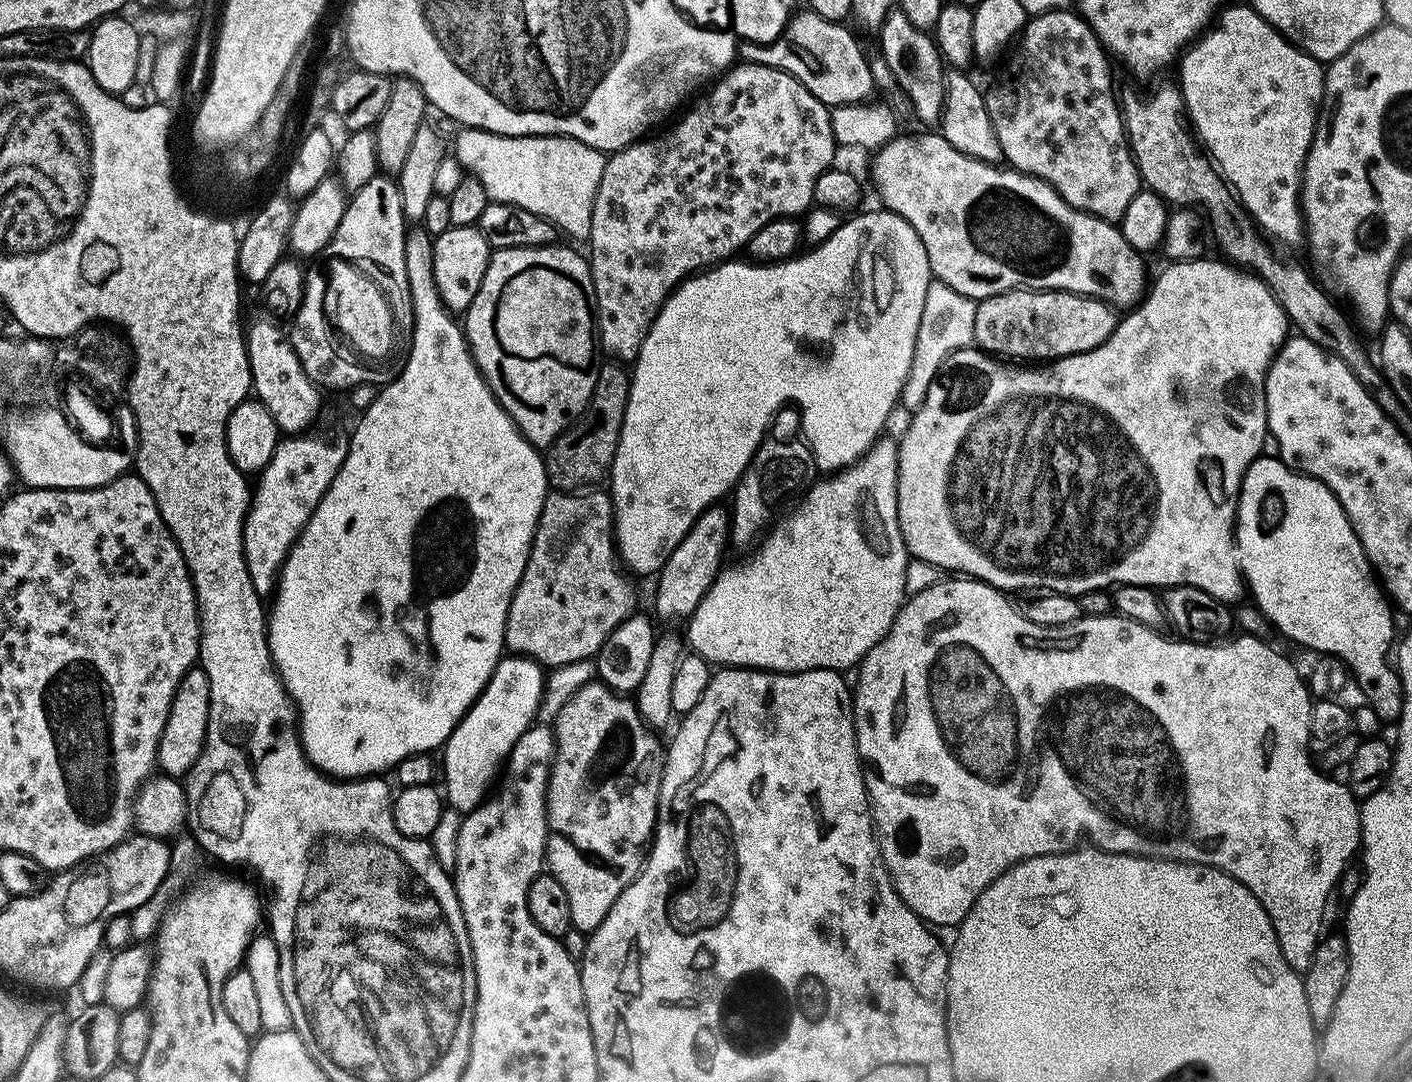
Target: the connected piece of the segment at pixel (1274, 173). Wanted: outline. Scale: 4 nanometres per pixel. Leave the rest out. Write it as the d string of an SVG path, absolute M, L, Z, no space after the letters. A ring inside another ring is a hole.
M1228 6L1221 11L1218 19L1215 21L1214 27L1205 32L1195 44L1191 45L1183 53L1182 59L1178 64L1179 68L1180 88L1184 91L1185 106L1183 105L1183 107L1186 109L1186 115L1194 129L1195 135L1198 137L1199 143L1203 145L1207 155L1214 161L1220 175L1230 185L1233 193L1238 197L1240 203L1244 205L1244 209L1251 214L1265 237L1271 238L1277 245L1289 244L1292 248L1298 247L1299 244L1303 245L1306 240L1306 225L1302 211L1304 167L1306 166L1308 155L1312 149L1312 143L1316 137L1316 126L1320 122L1324 106L1325 65L1315 60L1310 53L1305 52L1298 43L1284 36L1266 18L1260 16L1253 7L1231 8L1231 6Z

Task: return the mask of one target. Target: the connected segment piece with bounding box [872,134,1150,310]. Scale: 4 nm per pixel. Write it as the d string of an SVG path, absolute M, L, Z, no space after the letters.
M943 135L903 136L890 141L886 147L879 149L873 155L876 157L872 160L872 180L876 183L881 198L884 199L883 207L889 212L898 214L906 222L910 222L918 238L922 238L922 246L926 246L926 254L930 254L932 275L937 281L975 302L989 300L1017 290L1073 292L1079 296L1092 296L1095 300L1102 300L1117 310L1131 310L1143 301L1150 284L1150 276L1148 280L1148 272L1144 269L1145 257L1132 250L1126 242L1123 231L1117 225L1109 224L1108 221L1100 220L1082 210L1074 210L1074 206L1067 204L1046 182L1035 180L1032 176L1024 176L1008 166L1000 167L995 164L983 164L980 160L972 160L966 154L954 150L954 146L950 146L950 142L946 142Z

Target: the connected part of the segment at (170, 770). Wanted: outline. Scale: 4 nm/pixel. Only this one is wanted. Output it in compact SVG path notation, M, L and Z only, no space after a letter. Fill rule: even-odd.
M197 666L187 672L180 689L172 703L172 709L166 722L166 730L160 739L160 749L156 755L158 768L165 776L184 778L191 773L192 767L202 758L208 743L208 723L212 709L212 687L210 678L203 667Z

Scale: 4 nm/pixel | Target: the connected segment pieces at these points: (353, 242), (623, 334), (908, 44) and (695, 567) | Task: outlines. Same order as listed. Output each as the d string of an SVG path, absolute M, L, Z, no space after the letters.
M377 175L376 179L370 182L370 186L366 186L351 197L342 218L342 226L338 226L336 237L328 245L327 255L315 265L314 270L317 274L322 274L326 280L330 280L334 274L332 272L334 254L346 256L346 258L374 256L374 260L380 264L390 260L390 266L398 268L398 278L404 280L408 273L406 270L406 246L408 245L409 231L399 183L387 175Z
M740 62L723 73L708 90L708 97L697 108L690 109L664 137L653 135L620 152L611 153L604 175L606 183L598 186L590 241L592 256L589 255L588 258L596 291L598 336L601 345L605 349L611 348L615 355L613 357L624 364L635 363L657 314L664 309L665 302L689 276L703 273L707 269L715 268L717 264L739 257L740 251L743 253L747 249L758 232L765 230L766 226L775 220L800 218L811 212L816 204L818 178L822 178L822 174L826 174L837 163L838 145L832 129L832 108L814 98L814 95L806 90L806 86L790 74L764 65Z
M901 10L888 15L884 27L878 34L878 39L884 43L882 58L894 72L899 86L902 86L902 90L909 96L914 116L924 124L939 125L944 114L944 99L948 93L948 85L946 61L941 56L935 39L927 31L914 26Z
M713 506L702 514L702 518L698 518L690 534L674 550L674 554L669 556L663 572L659 573L660 589L656 592L656 612L662 619L687 621L696 613L722 571L724 551L730 548L731 535L732 518L727 507Z

